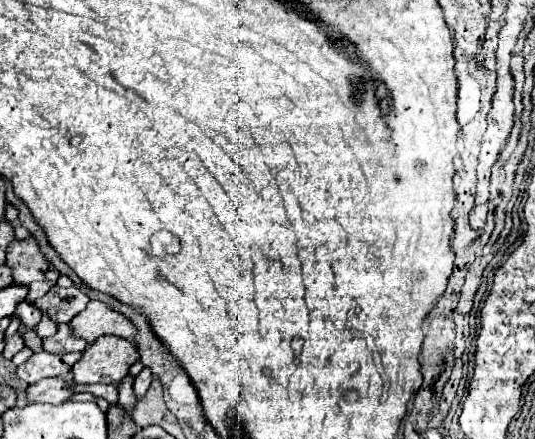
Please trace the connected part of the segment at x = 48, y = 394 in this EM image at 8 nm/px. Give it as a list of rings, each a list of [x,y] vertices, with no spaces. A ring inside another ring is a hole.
[[[45,378],[39,384],[27,388],[27,396],[31,402],[49,402],[63,404],[63,400],[71,400],[73,392],[69,388],[67,378]]]

